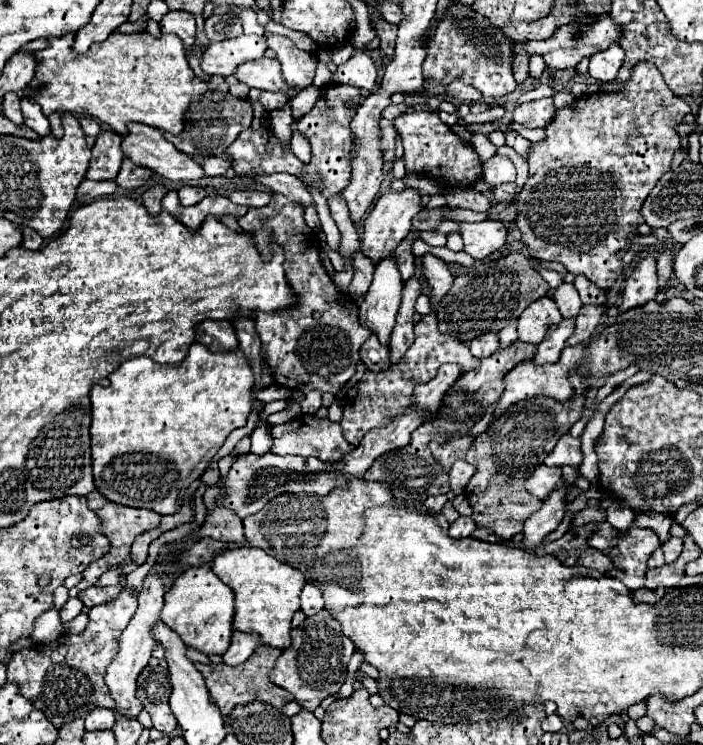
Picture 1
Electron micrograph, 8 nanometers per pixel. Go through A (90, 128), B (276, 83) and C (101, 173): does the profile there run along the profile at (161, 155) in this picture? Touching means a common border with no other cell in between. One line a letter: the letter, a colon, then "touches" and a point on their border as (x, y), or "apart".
A: apart
B: apart
C: touches (122, 147)

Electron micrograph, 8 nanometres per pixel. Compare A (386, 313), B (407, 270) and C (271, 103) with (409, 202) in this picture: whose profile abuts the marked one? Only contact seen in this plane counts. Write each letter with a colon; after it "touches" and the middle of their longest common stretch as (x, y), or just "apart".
A: touches (383, 257)
B: touches (401, 240)
C: apart

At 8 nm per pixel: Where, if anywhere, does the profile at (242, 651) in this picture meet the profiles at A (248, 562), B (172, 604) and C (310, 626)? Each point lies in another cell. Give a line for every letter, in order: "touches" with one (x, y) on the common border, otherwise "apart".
A: touches (251, 632)
B: touches (229, 644)
C: apart

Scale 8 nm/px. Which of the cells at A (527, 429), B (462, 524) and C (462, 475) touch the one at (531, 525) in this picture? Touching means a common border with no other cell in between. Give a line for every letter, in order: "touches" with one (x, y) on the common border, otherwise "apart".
A: touches (531, 514)
B: apart
C: apart

